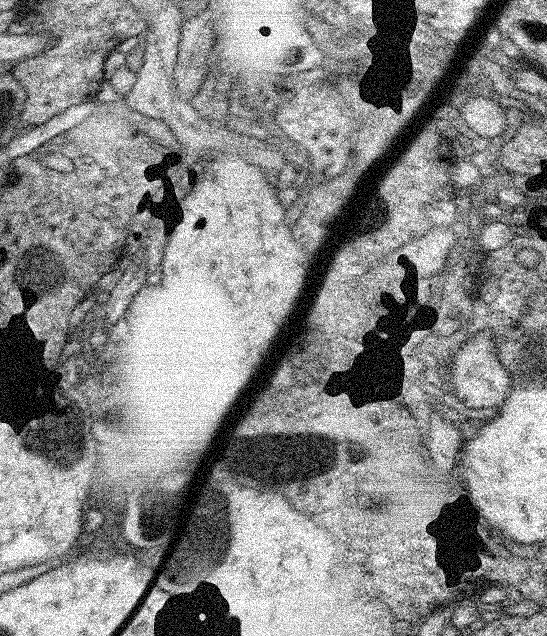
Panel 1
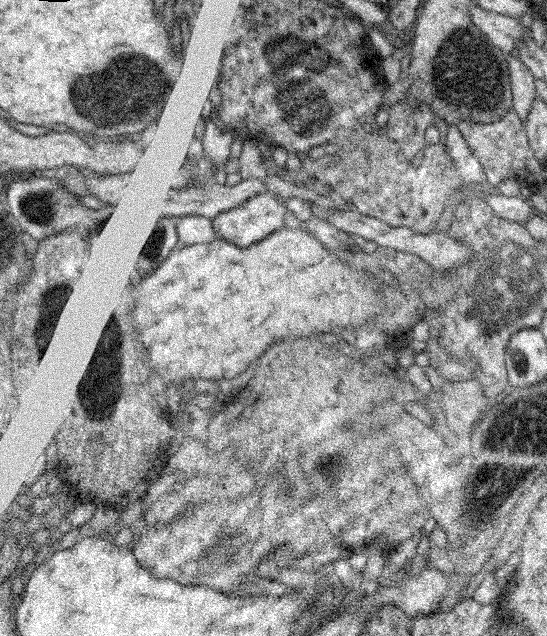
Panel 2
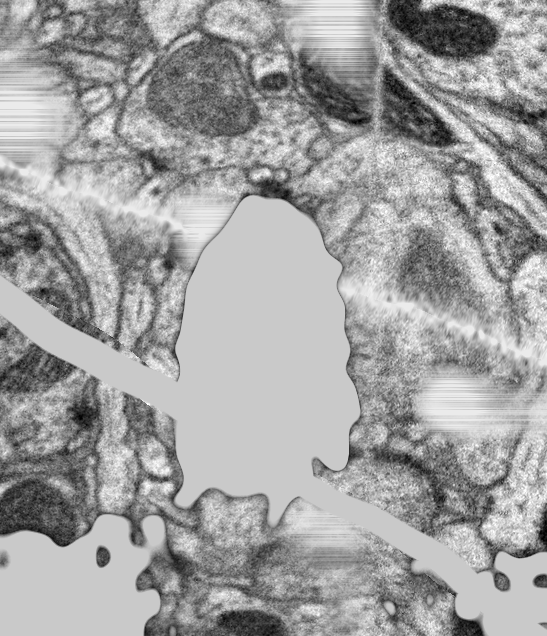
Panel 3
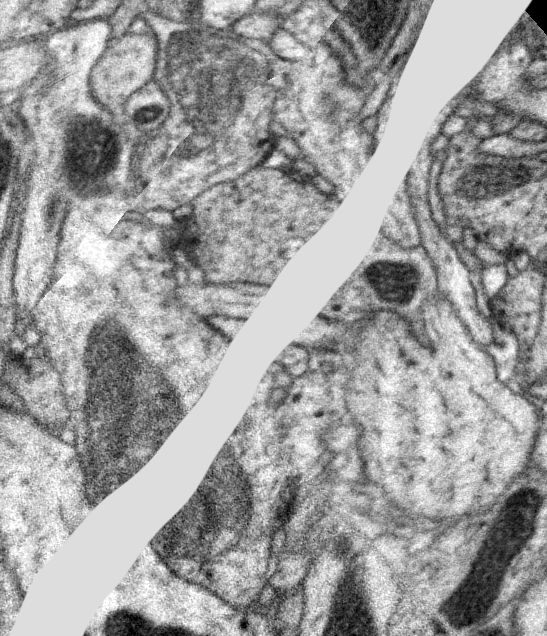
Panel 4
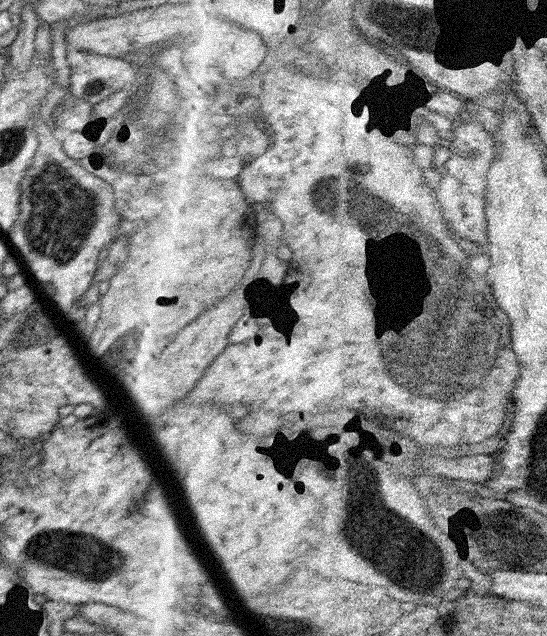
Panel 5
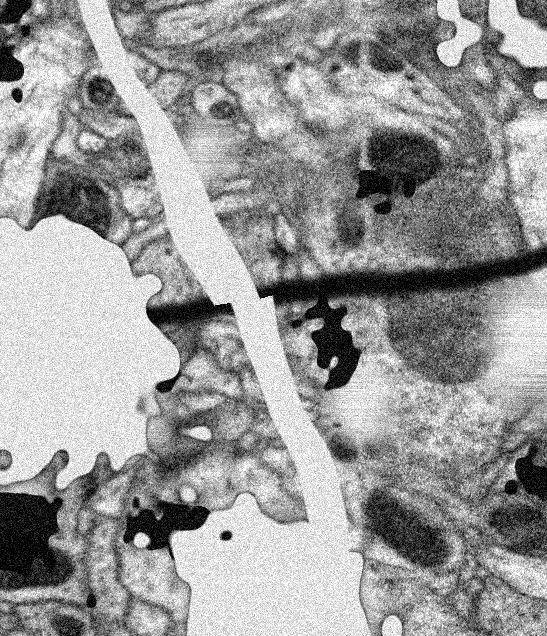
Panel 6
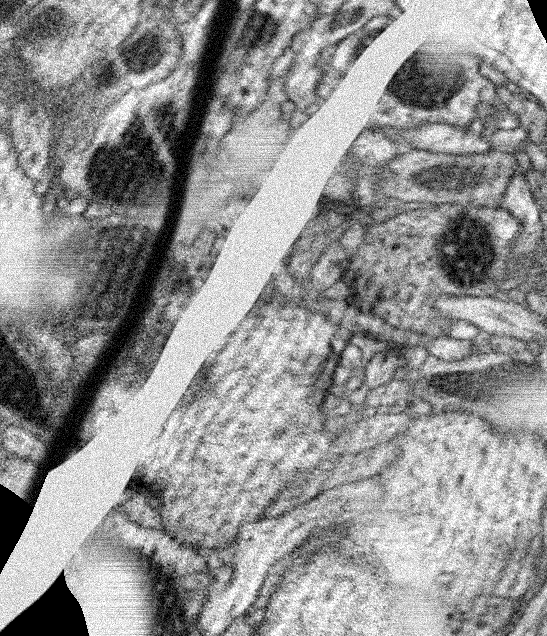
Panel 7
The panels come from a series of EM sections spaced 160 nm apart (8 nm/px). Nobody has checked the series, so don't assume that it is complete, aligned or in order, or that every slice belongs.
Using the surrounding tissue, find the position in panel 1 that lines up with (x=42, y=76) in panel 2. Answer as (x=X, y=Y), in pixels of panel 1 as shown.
(x=30, y=522)

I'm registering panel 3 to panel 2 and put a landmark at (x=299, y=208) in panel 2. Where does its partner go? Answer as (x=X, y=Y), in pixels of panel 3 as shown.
(x=148, y=305)

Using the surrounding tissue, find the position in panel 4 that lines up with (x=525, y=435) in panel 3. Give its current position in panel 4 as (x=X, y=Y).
(x=208, y=589)

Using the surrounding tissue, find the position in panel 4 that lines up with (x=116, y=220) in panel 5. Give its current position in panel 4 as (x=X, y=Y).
(x=282, y=151)

